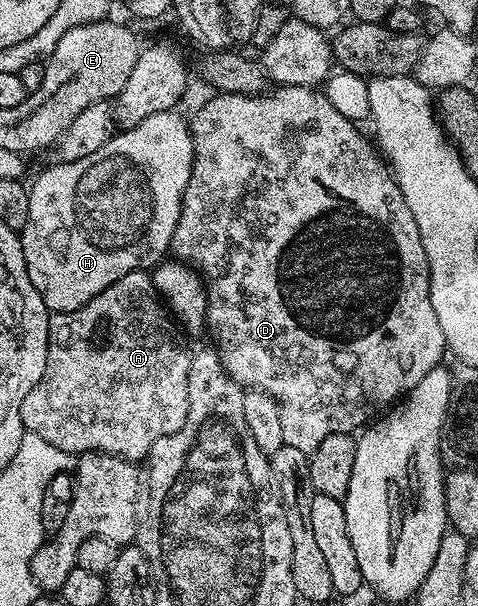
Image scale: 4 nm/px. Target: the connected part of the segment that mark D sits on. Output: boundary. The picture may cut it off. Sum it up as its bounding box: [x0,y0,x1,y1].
[170,85,448,455]

